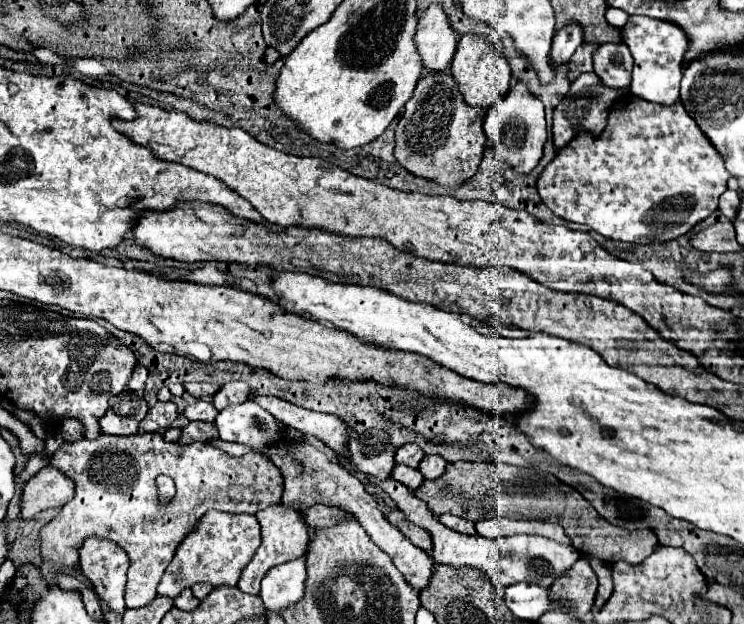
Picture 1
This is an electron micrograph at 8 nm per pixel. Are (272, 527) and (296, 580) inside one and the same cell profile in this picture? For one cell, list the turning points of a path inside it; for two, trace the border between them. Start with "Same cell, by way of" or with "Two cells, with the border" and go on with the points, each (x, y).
Two cells, with the border (259, 595), (261, 581), (270, 571), (270, 568), (298, 559), (308, 551)

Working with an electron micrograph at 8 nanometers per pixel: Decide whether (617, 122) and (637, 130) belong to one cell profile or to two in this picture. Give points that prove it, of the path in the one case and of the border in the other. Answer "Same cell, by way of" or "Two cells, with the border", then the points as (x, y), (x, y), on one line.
Same cell, by way of (627, 123)

